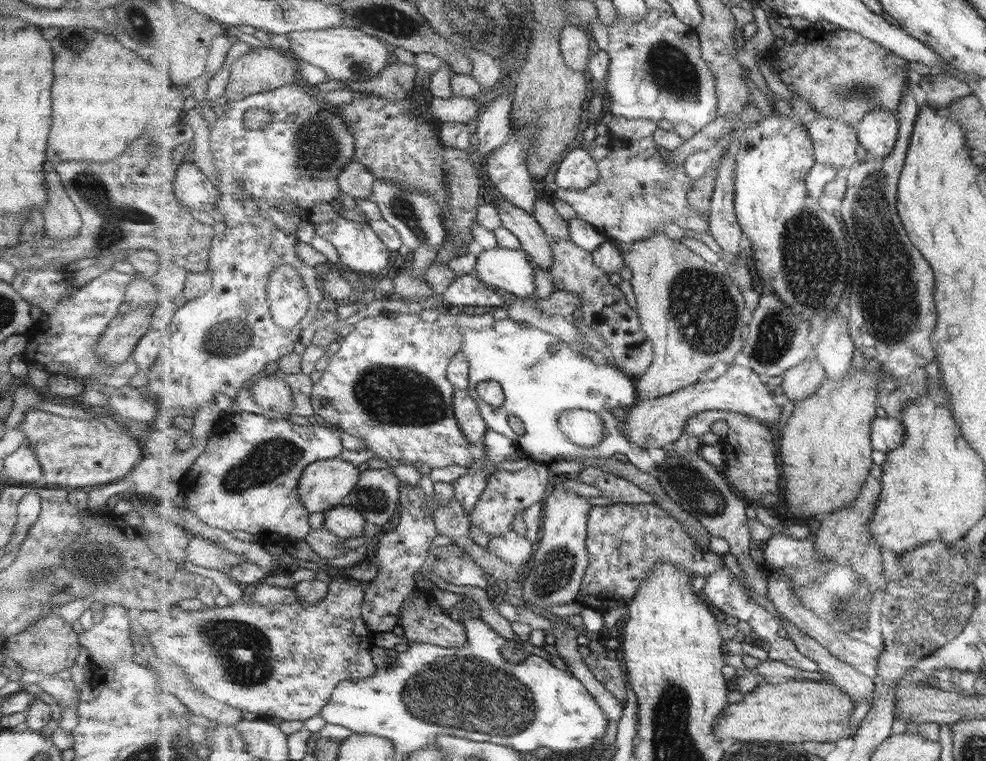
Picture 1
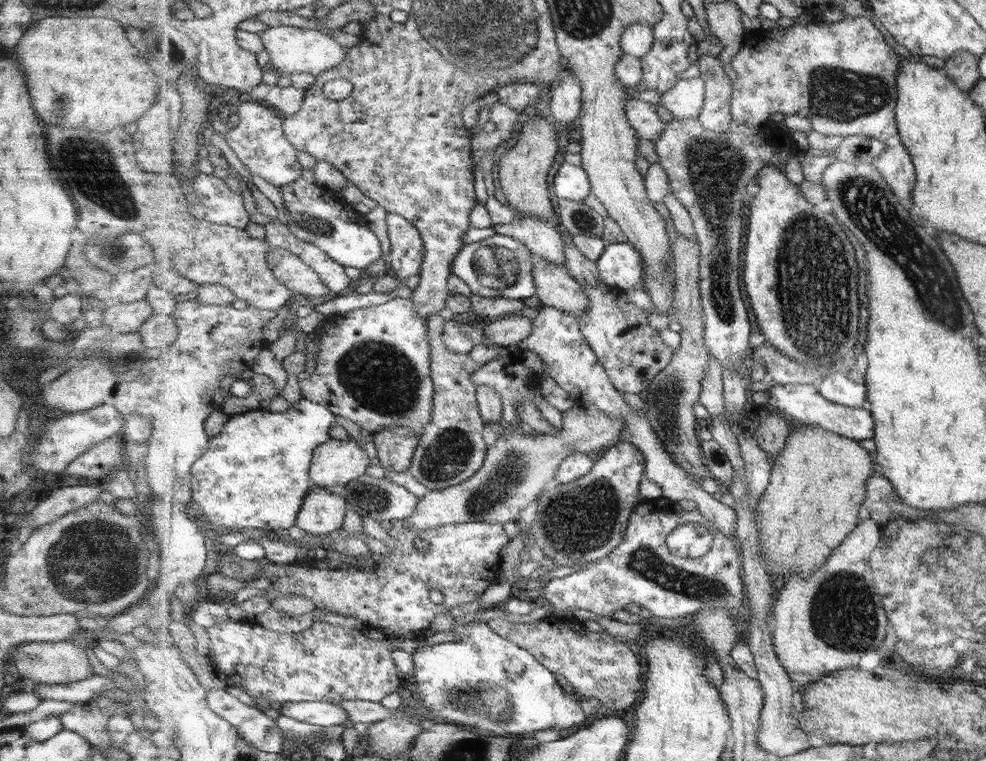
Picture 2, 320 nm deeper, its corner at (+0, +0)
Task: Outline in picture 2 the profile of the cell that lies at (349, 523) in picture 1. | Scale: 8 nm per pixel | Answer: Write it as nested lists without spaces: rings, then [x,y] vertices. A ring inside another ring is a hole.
[[[317,487],[307,494],[296,526],[312,535],[339,532],[343,528],[349,506],[343,492]]]

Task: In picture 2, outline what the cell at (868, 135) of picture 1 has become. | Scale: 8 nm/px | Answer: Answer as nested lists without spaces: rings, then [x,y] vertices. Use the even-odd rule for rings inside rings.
[[[902,142],[894,147],[886,146],[885,152],[878,156],[874,164],[898,198],[912,200],[917,182],[916,166]]]

